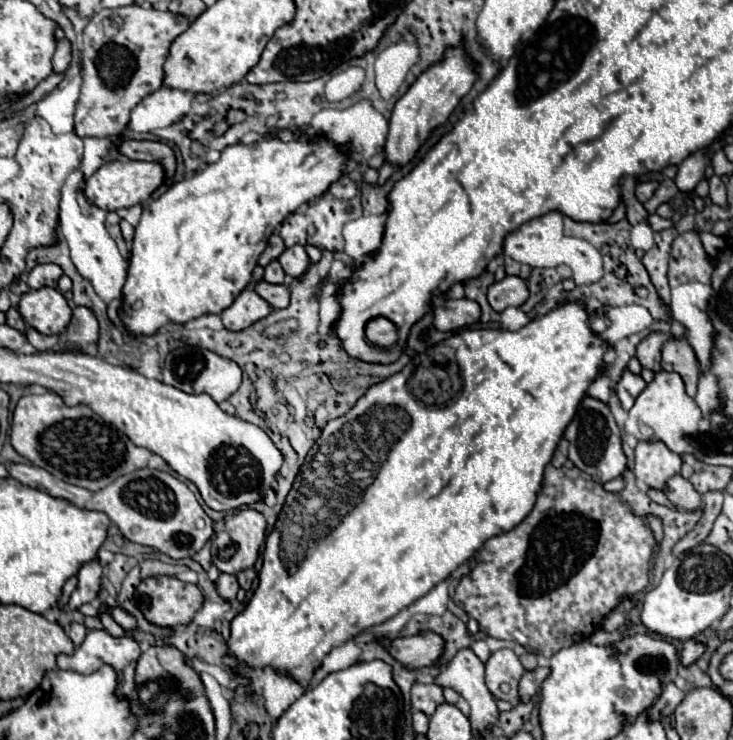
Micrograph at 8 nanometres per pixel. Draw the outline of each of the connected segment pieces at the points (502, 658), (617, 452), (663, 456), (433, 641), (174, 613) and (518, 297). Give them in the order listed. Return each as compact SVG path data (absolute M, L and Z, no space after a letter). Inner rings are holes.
M500 648L500 650L492 652L488 662L486 662L486 686L496 698L510 700L512 694L510 696L504 694L500 690L500 684L508 682L512 686L512 692L514 692L522 674L524 674L524 666L520 664L516 652L510 648Z
M584 396L580 400L576 416L564 430L564 438L570 442L570 460L574 462L574 466L580 468L582 472L590 474L596 482L604 484L612 478L622 476L622 472L626 470L626 456L622 452L620 430L616 426L616 420L614 420L608 404L604 404L592 396Z
M638 442L634 452L636 452L634 474L650 488L664 490L666 480L680 472L682 466L680 456L666 450L662 442Z
M422 632L418 636L408 636L408 638L396 638L392 642L384 640L384 644L390 646L392 656L406 668L422 668L436 664L444 648L442 638L432 632Z
M170 576L146 578L136 590L138 608L144 612L146 620L150 620L152 624L158 624L158 626L172 628L176 624L188 624L194 618L194 614L200 610L202 602L204 602L204 596L196 584L186 584L186 582L180 582L178 578L170 578Z
M506 276L500 282L494 282L488 288L488 302L496 312L502 312L508 306L522 306L528 298L526 280L518 276Z

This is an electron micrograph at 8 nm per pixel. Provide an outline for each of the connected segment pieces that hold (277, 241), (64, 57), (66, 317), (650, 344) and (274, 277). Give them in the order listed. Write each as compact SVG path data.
M272 234L272 236L270 236L270 242L268 242L268 248L262 252L258 264L260 264L260 266L266 266L270 260L278 258L278 256L284 252L284 248L286 248L286 246L284 246L282 238L280 238L278 234Z
M66 38L58 40L58 48L56 48L52 58L54 72L62 72L62 70L68 68L68 64L70 64L70 52L72 52L70 40L66 40Z
M38 288L22 294L18 310L26 324L34 326L42 334L62 334L72 318L72 310L66 298L56 288Z
M648 334L640 344L638 344L638 350L636 350L636 356L640 360L640 364L652 372L660 372L660 350L662 350L662 344L666 342L668 334Z
M274 260L274 262L270 262L270 264L266 266L264 280L266 280L266 282L272 282L272 284L284 284L286 274L284 274L284 270L282 270L282 266L280 266L278 260Z

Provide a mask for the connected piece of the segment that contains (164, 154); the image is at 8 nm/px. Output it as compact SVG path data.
M122 138L118 142L118 152L128 156L130 160L150 160L150 162L160 162L166 170L166 176L172 178L176 170L176 160L174 152L168 144L164 142L152 142L152 140L126 140Z

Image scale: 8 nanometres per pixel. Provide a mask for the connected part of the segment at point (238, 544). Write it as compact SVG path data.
M240 508L234 516L226 520L224 530L216 534L216 540L212 542L212 562L220 572L228 572L228 574L238 574L240 570L252 568L260 556L265 539L266 518L264 514L252 508Z

